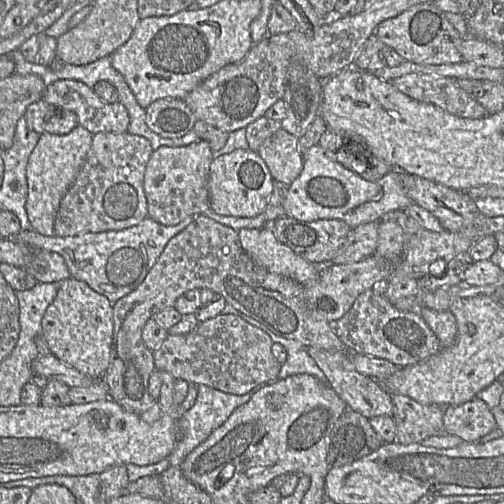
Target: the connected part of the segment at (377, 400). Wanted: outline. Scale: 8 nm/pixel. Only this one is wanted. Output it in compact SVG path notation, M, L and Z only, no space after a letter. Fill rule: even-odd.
M310 347L307 349L307 352L324 373L327 384L346 403L348 410L357 412L368 419L377 416L392 416L393 404L390 394L381 387L377 380L356 371L351 360L352 353L350 351L329 351Z

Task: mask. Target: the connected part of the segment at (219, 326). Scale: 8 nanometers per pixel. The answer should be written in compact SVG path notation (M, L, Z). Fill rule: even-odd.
M220 314L198 323L189 333L169 334L161 346L153 352L156 370L170 373L174 379L187 381L189 384L206 385L225 393L244 395L254 387L278 376L281 364L272 354L272 339L261 329L232 314Z

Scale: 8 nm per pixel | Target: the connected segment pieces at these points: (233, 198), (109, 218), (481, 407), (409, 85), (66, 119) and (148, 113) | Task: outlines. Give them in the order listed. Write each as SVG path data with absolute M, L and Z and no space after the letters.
M236 149L214 158L210 165L209 207L215 213L233 217L255 217L264 212L274 179L256 151Z
M128 131L93 134L85 161L60 202L54 223L55 236L123 230L146 218L147 200L143 180L153 151L147 138Z
M478 397L443 409L446 434L458 436L465 443L478 442L497 428L491 409Z
M409 73L395 78L391 83L413 100L436 105L460 118L487 116L484 107L460 88L453 78Z
M43 98L30 104L25 116L29 127L39 134L67 134L78 125L74 112L51 105Z
M160 98L145 109L145 120L156 134L178 138L193 129L197 118L183 99Z

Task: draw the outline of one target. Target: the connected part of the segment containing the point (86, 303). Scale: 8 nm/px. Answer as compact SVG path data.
M71 277L63 280L43 315L41 326L43 338L53 355L90 378L102 379L109 366L114 333L113 304L107 297L95 292L84 281Z

